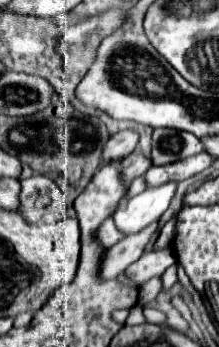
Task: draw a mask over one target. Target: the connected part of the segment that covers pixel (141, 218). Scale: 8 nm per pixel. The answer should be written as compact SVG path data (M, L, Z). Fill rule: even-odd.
M168 181L158 187L146 187L142 193L128 199L128 203L114 213L114 221L118 229L130 235L130 233L138 233L148 223L158 219L168 209L176 193L176 187L178 187L176 181Z

